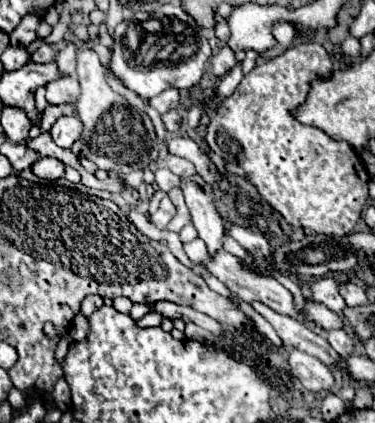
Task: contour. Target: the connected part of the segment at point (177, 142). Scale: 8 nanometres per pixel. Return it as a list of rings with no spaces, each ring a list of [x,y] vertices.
[[[176,136],[168,142],[168,150],[170,154],[174,156],[180,156],[180,158],[186,158],[190,160],[194,166],[196,166],[196,172],[208,182],[208,184],[216,184],[220,178],[212,172],[208,172],[208,158],[204,156],[204,152],[200,150],[200,146],[188,138],[188,136]]]

